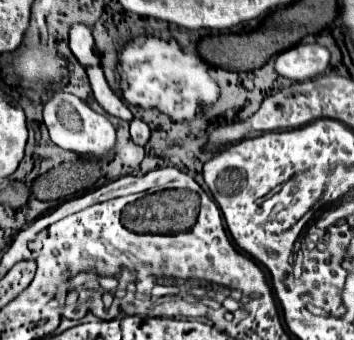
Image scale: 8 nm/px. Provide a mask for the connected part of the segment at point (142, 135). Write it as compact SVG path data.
M133 118L133 120L131 120L131 138L133 138L133 142L135 142L135 144L145 146L145 144L147 144L147 140L149 140L149 136L151 136L149 126L147 126L143 120Z

